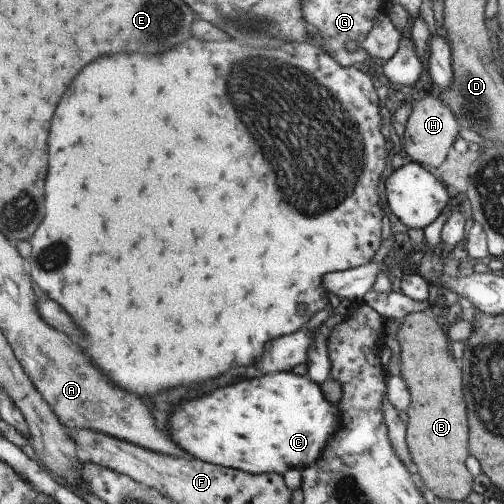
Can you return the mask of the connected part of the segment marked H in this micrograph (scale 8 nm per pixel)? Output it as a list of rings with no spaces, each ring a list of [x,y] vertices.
[[[434,96],[417,98],[412,105],[412,114],[405,126],[404,151],[409,160],[426,168],[438,168],[446,160],[450,147],[459,136],[458,122],[452,110]]]

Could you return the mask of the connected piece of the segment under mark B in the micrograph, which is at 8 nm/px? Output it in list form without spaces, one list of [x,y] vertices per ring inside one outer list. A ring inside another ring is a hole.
[[[429,311],[406,315],[401,321],[397,338],[400,343],[400,364],[402,364],[400,375],[406,382],[411,397],[411,404],[407,409],[406,446],[418,470],[416,477],[423,486],[423,490],[430,492],[430,497],[438,498],[438,500],[464,502],[473,490],[472,484],[475,478],[465,464],[470,452],[468,449],[470,430],[462,392],[462,372],[459,362],[455,360],[453,352],[448,348],[448,336],[444,334]]]

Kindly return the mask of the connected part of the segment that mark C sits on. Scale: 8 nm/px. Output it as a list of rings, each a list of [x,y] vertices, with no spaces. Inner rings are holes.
[[[280,372],[254,380],[242,380],[180,404],[172,416],[172,428],[174,440],[200,460],[260,475],[278,473],[285,476],[292,469],[307,469],[319,461],[318,456],[324,454],[322,448],[338,428],[338,410],[322,396],[319,383],[310,382],[308,378],[292,372]]]

